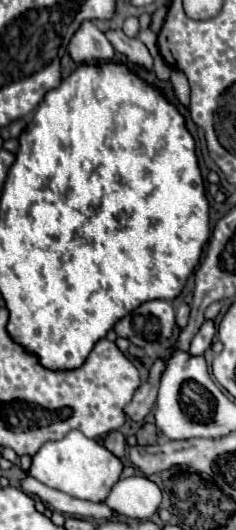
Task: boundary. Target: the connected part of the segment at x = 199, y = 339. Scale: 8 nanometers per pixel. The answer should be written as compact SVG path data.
M205 320L203 326L199 328L199 332L195 334L189 352L191 352L191 354L203 354L203 352L211 346L213 336L215 336L215 322L213 322L213 320Z

